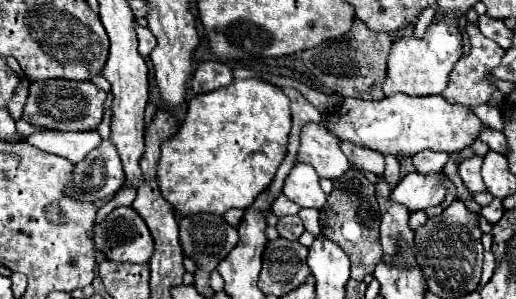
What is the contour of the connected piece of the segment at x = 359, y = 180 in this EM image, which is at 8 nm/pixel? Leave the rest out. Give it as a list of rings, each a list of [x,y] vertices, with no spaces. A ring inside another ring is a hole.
[[[349,169],[335,181],[335,189],[321,211],[321,229],[329,241],[337,243],[349,255],[353,279],[363,279],[365,275],[373,273],[375,265],[383,257],[379,243],[379,219],[381,215],[375,199],[375,185],[361,171]]]

